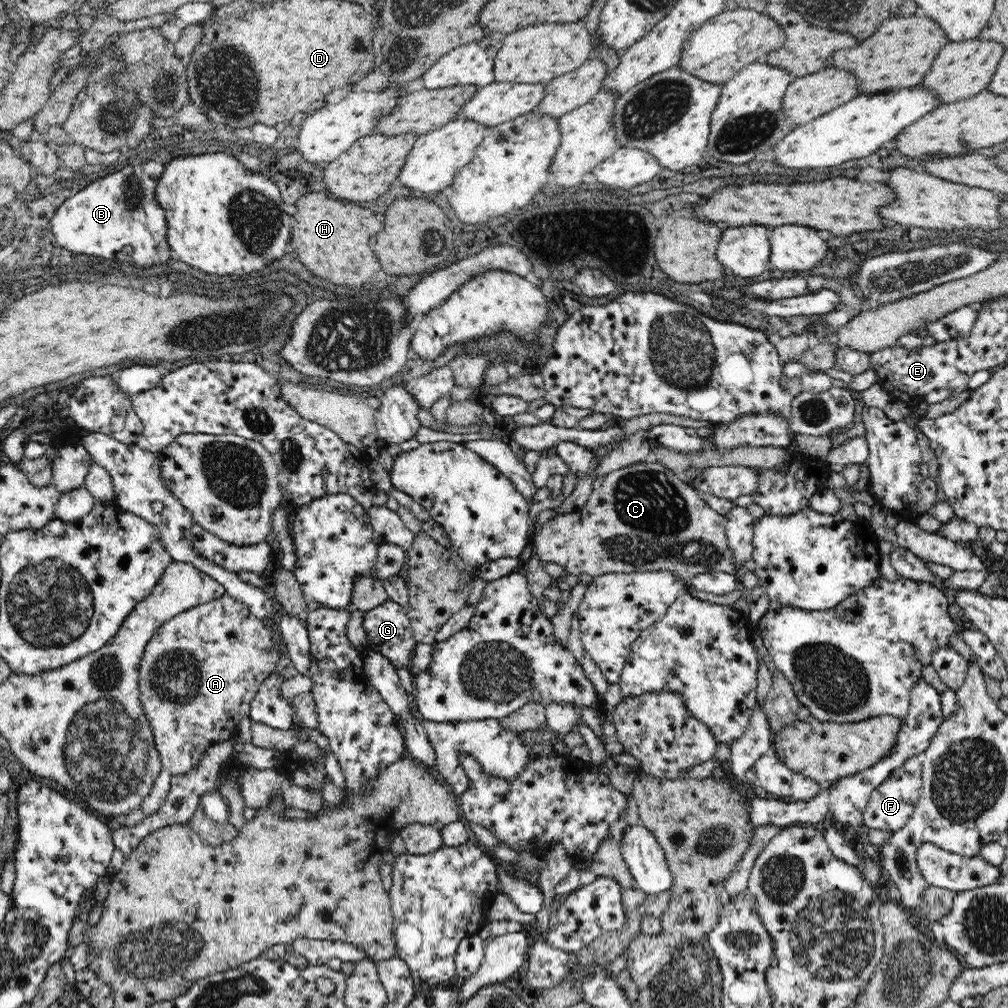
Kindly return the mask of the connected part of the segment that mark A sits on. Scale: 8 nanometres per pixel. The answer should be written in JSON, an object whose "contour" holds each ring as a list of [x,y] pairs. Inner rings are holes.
{"contour":[[[228,594],[189,608],[162,624],[146,644],[138,670],[141,698],[146,717],[152,723],[154,743],[160,753],[162,768],[172,776],[182,776],[192,772],[214,744],[235,739],[240,720],[249,716],[252,698],[258,693],[262,682],[276,673],[276,666],[280,662],[278,645],[269,624],[252,614],[243,602]]]}

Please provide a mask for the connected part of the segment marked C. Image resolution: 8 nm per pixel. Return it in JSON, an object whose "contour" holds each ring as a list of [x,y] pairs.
{"contour":[[[651,458],[646,462],[639,462],[626,466],[626,468],[620,468],[620,470],[613,470],[604,476],[596,476],[592,481],[592,488],[592,494],[590,494],[590,498],[588,498],[588,502],[586,502],[584,508],[580,508],[580,510],[576,510],[576,512],[572,512],[572,514],[556,515],[550,518],[550,520],[543,522],[541,526],[537,528],[537,531],[533,531],[531,534],[531,543],[534,547],[534,555],[540,559],[540,561],[554,562],[566,570],[566,573],[577,576],[590,575],[592,578],[606,572],[648,572],[648,570],[656,572],[656,570],[670,570],[671,572],[678,573],[679,576],[682,576],[689,583],[695,579],[697,574],[726,572],[726,574],[735,575],[743,570],[740,567],[737,569],[735,553],[733,549],[730,548],[730,543],[728,543],[725,515],[721,515],[716,509],[712,509],[698,490],[691,487],[683,478],[657,460]]]}

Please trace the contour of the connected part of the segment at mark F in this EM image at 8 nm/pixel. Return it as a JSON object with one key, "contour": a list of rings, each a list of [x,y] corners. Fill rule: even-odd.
{"contour":[[[916,755],[907,758],[883,783],[872,792],[866,808],[864,808],[863,819],[868,829],[886,830],[891,834],[900,830],[911,817],[915,804],[920,800],[920,790],[923,778],[921,770],[923,764]]]}

